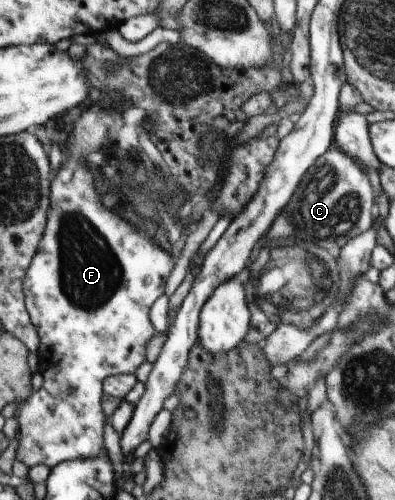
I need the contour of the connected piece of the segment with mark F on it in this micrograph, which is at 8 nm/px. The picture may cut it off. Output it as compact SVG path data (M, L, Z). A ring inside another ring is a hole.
M93 104L87 109L84 109L78 118L73 122L71 131L68 133L67 139L63 145L64 155L61 165L54 173L53 182L50 183L50 208L48 210L48 221L45 223L44 236L40 240L38 251L32 258L28 274L25 276L25 303L30 313L31 323L41 339L41 344L37 348L37 358L39 371L42 376L42 387L30 395L30 398L20 406L18 414L18 422L21 428L19 432L19 447L17 450L17 460L23 462L28 467L37 465L46 465L48 468L56 467L58 463L66 462L68 459L81 459L95 457L102 448L102 424L104 424L103 410L100 410L100 384L104 384L102 380L110 375L132 374L140 364L145 361L145 346L146 342L154 336L155 330L152 324L148 322L148 308L150 304L164 292L164 274L170 274L170 270L174 268L170 254L166 250L160 250L158 244L140 228L128 224L126 220L122 220L120 216L112 214L108 208L102 206L100 196L94 188L92 176L86 168L86 156L100 150L106 140L107 129L102 124L102 118L108 114L103 107Z

